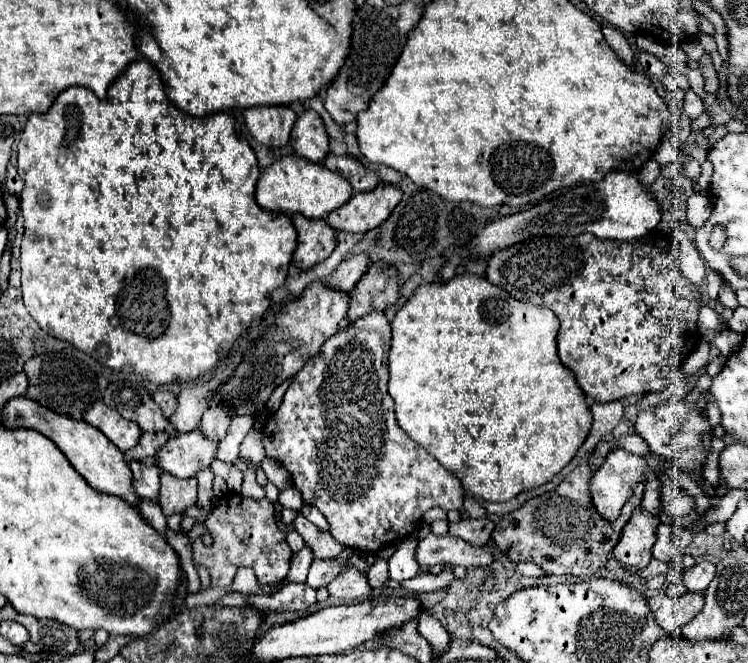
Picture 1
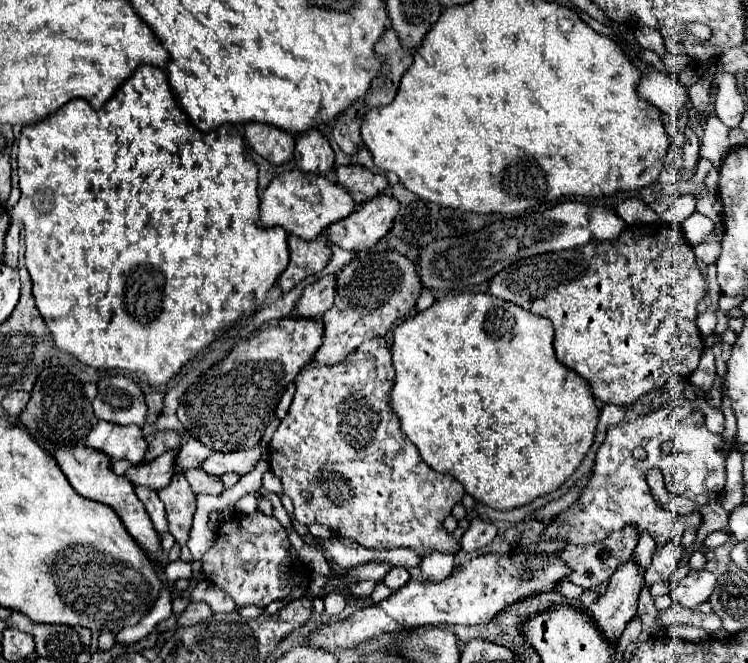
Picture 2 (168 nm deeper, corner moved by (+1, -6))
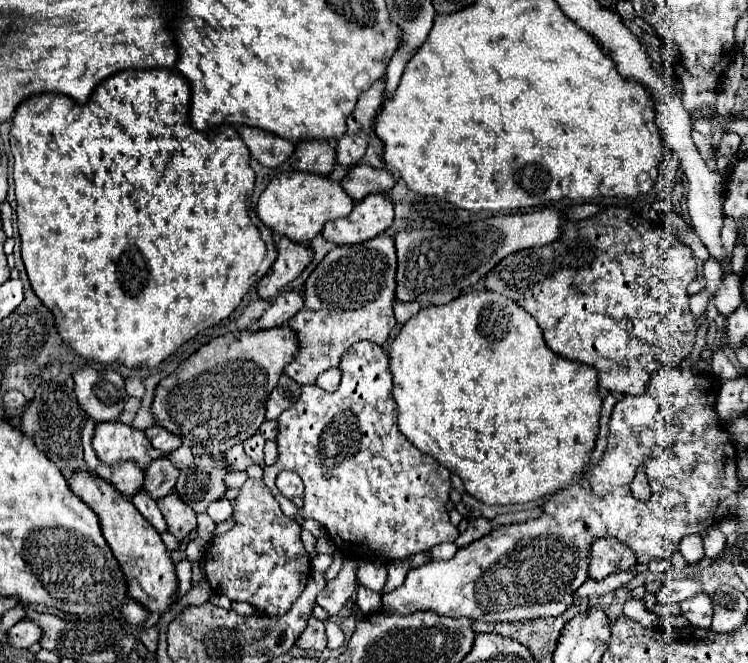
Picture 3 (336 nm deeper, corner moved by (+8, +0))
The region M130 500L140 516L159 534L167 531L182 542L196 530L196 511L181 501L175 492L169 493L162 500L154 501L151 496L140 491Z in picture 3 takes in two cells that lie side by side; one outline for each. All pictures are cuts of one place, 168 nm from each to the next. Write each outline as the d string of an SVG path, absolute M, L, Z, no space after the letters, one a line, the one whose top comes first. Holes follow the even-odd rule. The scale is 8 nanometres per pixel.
M140 491L130 500L139 511L140 516L143 516L144 520L148 521L148 524L156 529L157 533L162 534L167 531L165 518L163 518L156 501L152 500L151 496L146 496L144 492Z
M171 492L156 503L165 518L167 532L174 535L178 541L188 539L190 533L196 530L196 511L181 501L177 493Z

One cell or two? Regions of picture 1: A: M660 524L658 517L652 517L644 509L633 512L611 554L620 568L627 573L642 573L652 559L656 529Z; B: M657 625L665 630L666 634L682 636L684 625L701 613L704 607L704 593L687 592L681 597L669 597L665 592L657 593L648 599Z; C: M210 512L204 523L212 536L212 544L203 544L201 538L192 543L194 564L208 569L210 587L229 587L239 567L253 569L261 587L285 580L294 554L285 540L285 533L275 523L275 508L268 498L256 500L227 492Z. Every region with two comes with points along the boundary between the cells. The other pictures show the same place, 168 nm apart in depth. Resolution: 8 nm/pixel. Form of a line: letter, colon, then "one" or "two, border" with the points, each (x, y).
A: one
B: one
C: one

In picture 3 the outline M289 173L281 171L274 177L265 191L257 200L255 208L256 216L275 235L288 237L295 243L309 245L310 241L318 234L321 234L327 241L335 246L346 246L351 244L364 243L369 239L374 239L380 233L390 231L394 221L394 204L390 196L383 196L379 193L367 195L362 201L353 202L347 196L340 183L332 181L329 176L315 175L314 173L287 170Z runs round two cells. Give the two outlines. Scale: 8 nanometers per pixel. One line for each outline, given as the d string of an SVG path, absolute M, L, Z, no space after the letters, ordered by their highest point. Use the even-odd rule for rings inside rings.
M287 170L274 177L257 200L256 216L275 235L288 237L295 243L309 245L310 241L322 233L328 221L347 217L351 214L355 202L347 196L340 183L329 176L314 173Z
M375 193L356 202L349 216L328 221L321 236L335 246L364 243L390 231L393 221L394 204L390 196Z

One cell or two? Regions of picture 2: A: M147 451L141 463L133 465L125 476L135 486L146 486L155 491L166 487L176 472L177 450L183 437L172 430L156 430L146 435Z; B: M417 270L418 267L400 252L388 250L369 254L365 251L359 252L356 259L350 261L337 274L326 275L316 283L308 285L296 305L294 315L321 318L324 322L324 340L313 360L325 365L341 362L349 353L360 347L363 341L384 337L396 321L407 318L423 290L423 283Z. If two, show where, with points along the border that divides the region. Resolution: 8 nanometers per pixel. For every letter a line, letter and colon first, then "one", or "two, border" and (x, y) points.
A: two, border (176, 451), (171, 449), (165, 450), (157, 457), (149, 461), (143, 461)
B: two, border (337, 274), (333, 305), (321, 317)

